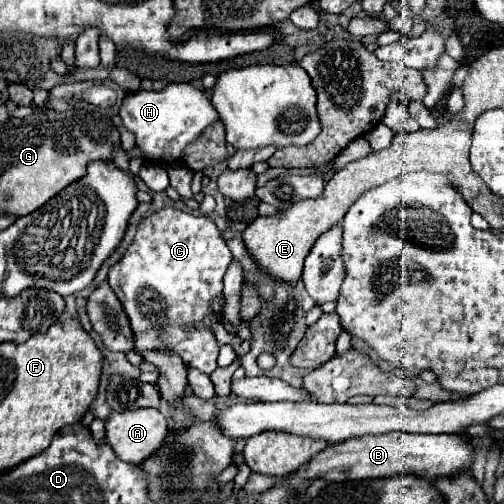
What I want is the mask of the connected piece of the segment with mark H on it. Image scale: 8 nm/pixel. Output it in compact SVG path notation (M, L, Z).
M171 83L161 91L137 91L123 99L119 117L123 125L135 135L137 147L145 159L173 163L183 157L187 145L195 143L199 135L217 123L219 115L209 99L211 95L203 87L191 83Z

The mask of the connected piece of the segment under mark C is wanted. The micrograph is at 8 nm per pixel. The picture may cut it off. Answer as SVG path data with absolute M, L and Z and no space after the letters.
M165 207L153 213L151 217L143 219L123 259L109 269L109 285L119 297L133 329L135 353L151 349L171 351L179 355L187 367L195 367L211 375L217 369L219 355L219 343L211 329L213 323L219 323L219 315L215 315L213 301L223 295L223 277L231 261L233 255L227 243L221 239L217 227L207 215L193 215L173 207Z

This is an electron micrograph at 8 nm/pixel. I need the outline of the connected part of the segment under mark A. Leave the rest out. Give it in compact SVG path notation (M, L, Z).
M141 409L141 411L123 411L123 413L111 411L111 415L107 417L105 429L107 429L109 445L113 447L117 457L135 465L147 459L147 455L155 455L169 435L167 419L159 409Z

